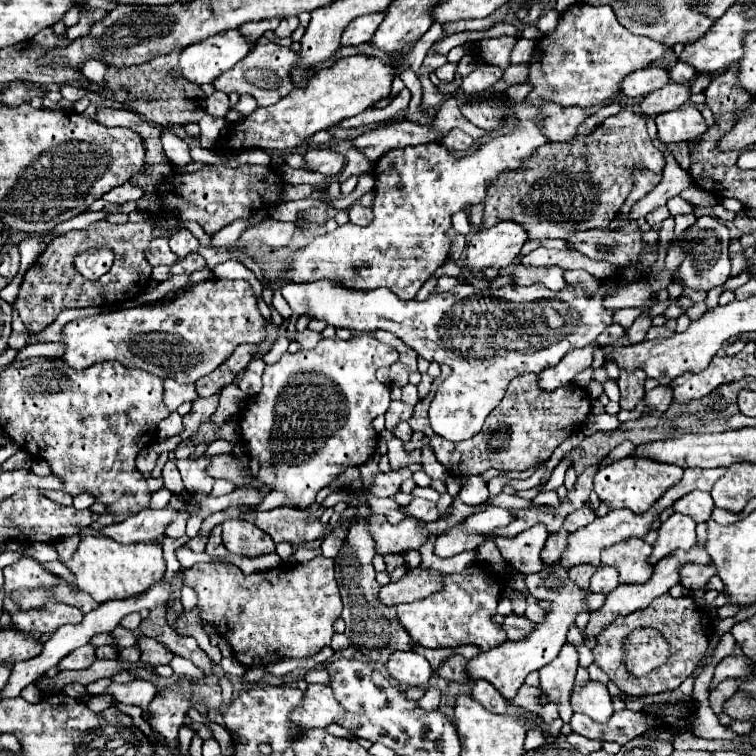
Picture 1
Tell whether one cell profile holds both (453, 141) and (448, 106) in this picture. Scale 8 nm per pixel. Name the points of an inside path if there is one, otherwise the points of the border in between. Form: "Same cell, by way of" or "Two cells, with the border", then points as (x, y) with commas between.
Two cells, with the border (441, 139), (445, 138), (446, 134), (451, 129), (457, 128), (471, 135), (471, 137), (473, 137), (473, 139), (477, 143)

